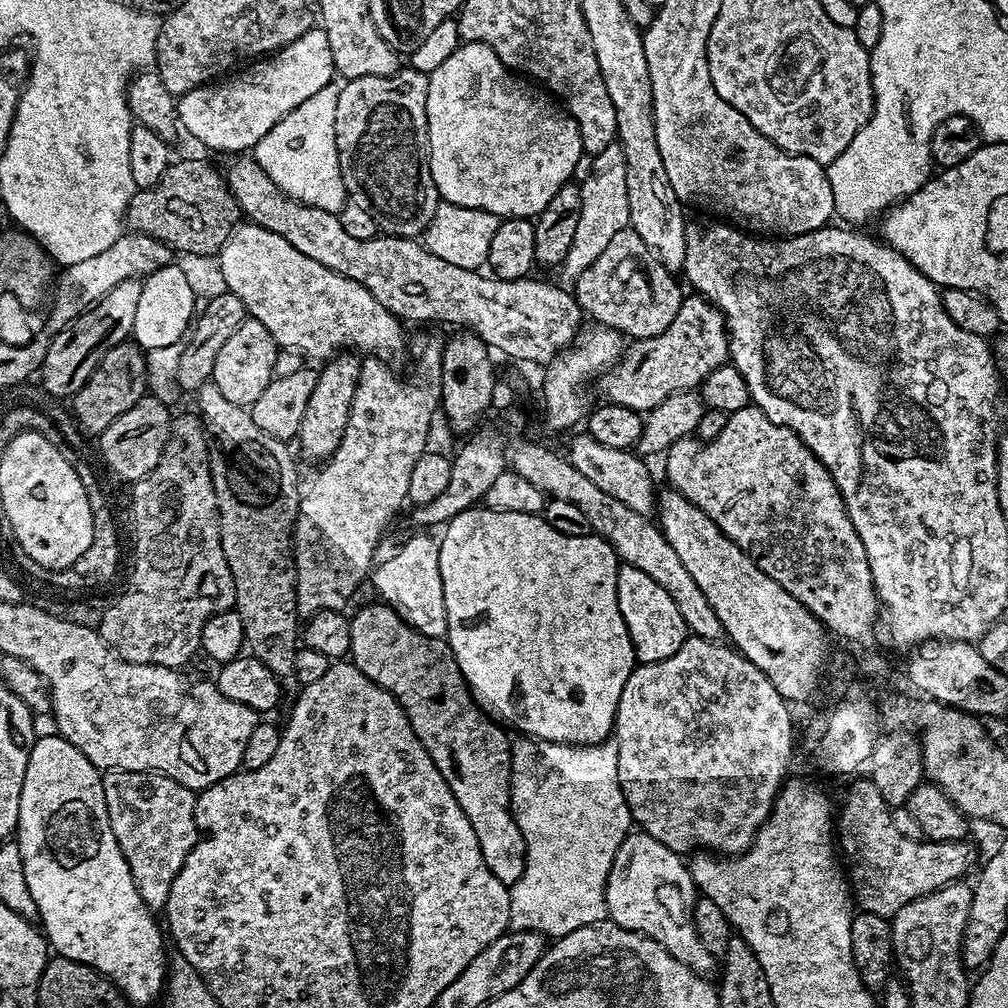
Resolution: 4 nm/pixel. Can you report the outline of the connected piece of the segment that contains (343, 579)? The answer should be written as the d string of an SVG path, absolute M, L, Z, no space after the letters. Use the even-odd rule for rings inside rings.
M432 336L420 348L420 357L416 360L416 373L409 380L403 380L400 376L395 376L387 368L385 361L380 358L368 358L360 365L360 381L354 390L354 402L350 406L350 418L346 422L346 430L342 434L342 442L338 450L323 465L324 468L312 480L312 485L303 489L300 497L300 509L296 515L296 528L292 531L292 547L296 558L296 610L301 617L307 618L322 610L334 610L339 612L347 609L348 599L360 588L360 583L369 579L374 567L376 556L376 543L380 540L380 535L388 528L388 523L396 516L396 511L400 507L405 507L410 490L410 473L414 470L414 462L422 458L422 454L429 447L428 431L432 428L432 415L437 415L438 405L440 404L440 363L444 346L441 337Z

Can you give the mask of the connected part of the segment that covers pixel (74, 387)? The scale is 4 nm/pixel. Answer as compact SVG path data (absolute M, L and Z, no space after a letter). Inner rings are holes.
M140 280L118 282L110 294L97 300L93 308L88 309L72 323L67 324L61 332L55 333L47 341L44 350L44 362L38 369L38 377L44 388L52 396L71 398L94 374L98 362L114 346L125 343L131 337L134 326L134 314L138 307L138 298L142 295Z

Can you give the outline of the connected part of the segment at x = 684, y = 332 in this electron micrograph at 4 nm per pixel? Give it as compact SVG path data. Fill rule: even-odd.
M685 295L681 299L680 309L674 322L670 322L670 326L666 326L666 330L662 334L645 340L632 340L629 348L627 345L623 349L620 359L609 366L605 372L600 373L598 385L600 384L601 397L599 399L601 401L647 414L654 406L658 406L658 402L662 402L662 398L668 398L675 392L687 392L695 389L704 383L704 379L710 373L721 368L723 364L729 363L728 325L724 315L705 296L691 295Z

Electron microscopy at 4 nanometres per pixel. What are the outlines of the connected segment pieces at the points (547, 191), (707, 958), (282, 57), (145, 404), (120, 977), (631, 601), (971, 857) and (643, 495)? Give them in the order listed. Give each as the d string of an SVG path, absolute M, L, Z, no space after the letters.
M464 42L454 50L452 54L436 70L429 73L428 93L426 94L426 114L428 115L428 161L430 162L430 174L434 178L434 186L440 192L441 201L445 204L457 204L467 208L477 208L486 210L490 214L501 218L511 218L513 216L523 216L525 218L535 218L558 194L560 187L569 183L576 172L576 167L580 164L580 156L585 155L582 146L582 138L574 118L569 114L568 109L561 106L543 87L529 82L527 79L516 81L513 73L502 63L489 44L479 42Z
M643 830L629 831L628 837L618 846L612 859L612 869L604 887L604 901L608 907L607 919L627 932L641 932L661 944L678 962L682 962L692 972L708 974L712 967L717 967L718 960L702 946L696 936L696 927L692 921L692 906L698 899L698 889L692 880L685 857L681 853L667 848L658 838Z
M314 26L302 38L290 42L279 52L273 52L267 58L257 59L247 65L248 72L237 71L219 82L199 84L176 102L176 115L181 129L184 128L200 144L213 148L216 152L244 154L255 149L256 144L290 110L315 101L333 83L336 76L334 58L330 54L330 38L326 38L323 27Z
M146 394L126 414L122 414L106 431L99 433L100 452L104 460L127 482L141 480L158 462L164 453L164 443L168 441L168 429L170 427L169 405L163 404Z
M59 734L37 740L30 750L16 830L22 850L22 866L26 870L26 886L30 886L30 894L38 906L39 923L51 951L56 956L65 956L93 968L111 980L129 1005L159 1001L170 975L170 956L164 953L165 933L161 925L160 928L156 925L153 909L142 902L130 866L114 838L106 810L101 769L95 768Z
M620 564L618 570L618 610L622 610L622 618L626 622L626 630L630 634L630 642L636 651L637 661L641 664L662 662L670 658L687 642L690 637L682 614L678 614L678 606L674 606L670 594L650 578L650 574L642 574L634 566Z
M869 778L855 780L851 781L853 784L849 786L844 801L838 804L834 832L838 837L839 851L846 861L846 875L859 911L894 917L902 906L945 888L947 884L963 881L964 875L973 871L977 863L976 852L968 842L921 842L902 838L900 831L894 827L892 808L882 798L874 782Z
M581 434L569 442L566 458L572 463L574 470L578 470L578 474L583 474L585 478L590 478L590 482L594 482L598 490L610 494L610 498L618 498L618 502L630 506L630 510L635 513L651 517L657 511L658 487L652 481L651 470L644 465L647 463L635 451L602 446L594 442L592 436Z

